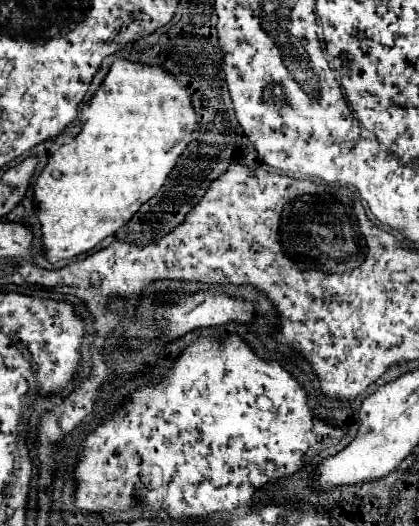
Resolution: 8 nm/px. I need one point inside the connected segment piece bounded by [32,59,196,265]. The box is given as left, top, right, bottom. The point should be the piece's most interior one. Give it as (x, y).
(140, 120)

